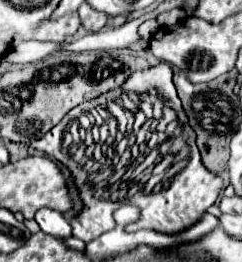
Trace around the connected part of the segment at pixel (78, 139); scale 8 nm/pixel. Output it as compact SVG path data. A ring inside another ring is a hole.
M159 63L151 69L137 71L125 81L123 87L77 105L49 133L45 133L41 139L31 141L33 149L43 151L45 155L63 163L75 179L75 185L79 189L79 195L83 201L83 209L71 219L73 235L77 239L89 243L89 241L97 239L101 233L111 231L117 225L113 219L113 213L125 203L137 205L141 209L141 217L129 225L129 231L157 229L159 233L181 233L181 229L189 229L189 225L195 225L207 213L207 209L211 205L215 205L215 201L219 199L219 195L225 187L223 179L217 173L203 167L201 153L195 143L197 135L193 133L193 127L189 125L187 113L181 105L181 99L177 95L177 89L175 89L171 77L173 77L173 71L167 63ZM123 89L137 89L135 103L131 103L133 99L125 99L119 95L119 93L123 93ZM151 91L157 91L157 95L159 95L161 115L155 113L157 107L155 107L155 101L151 101L151 97L149 97ZM107 123L113 125L115 129L109 131ZM157 167L163 169L163 173L159 173L157 179L151 179L151 177L155 177L153 169L157 169ZM147 177L151 179L151 191L145 189Z

